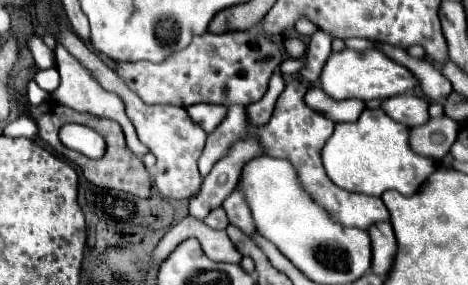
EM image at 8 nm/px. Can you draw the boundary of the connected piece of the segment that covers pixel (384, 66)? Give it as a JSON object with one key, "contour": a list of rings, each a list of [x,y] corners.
{"contour":[[[345,48],[343,52],[333,52],[321,72],[319,82],[321,82],[321,88],[335,100],[343,100],[343,98],[385,100],[385,98],[403,94],[407,90],[413,90],[417,86],[417,78],[405,66],[399,66],[377,48],[369,48],[363,52]]]}

